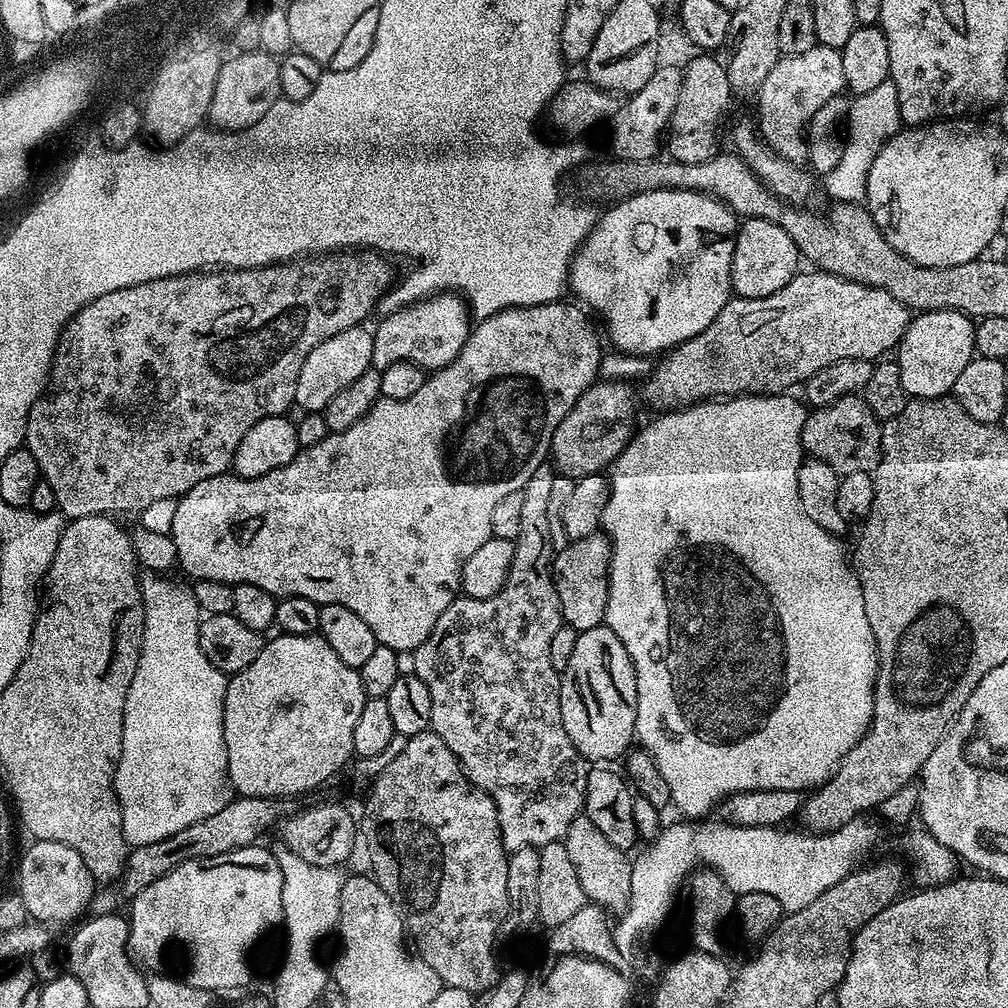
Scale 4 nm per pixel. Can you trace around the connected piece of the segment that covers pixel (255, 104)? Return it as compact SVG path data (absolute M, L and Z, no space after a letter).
M263 50L236 52L229 60L227 57L220 65L220 73L214 82L214 98L210 102L207 119L215 127L230 132L236 132L239 128L249 128L254 126L254 122L258 122L258 118L262 118L262 114L266 114L266 110L270 110L270 106L274 106L274 102L281 99L281 96L280 60L277 57Z

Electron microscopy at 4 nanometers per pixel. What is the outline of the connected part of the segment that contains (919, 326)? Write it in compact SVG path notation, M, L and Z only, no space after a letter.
M934 310L913 315L912 321L908 323L906 334L898 345L898 351L895 353L897 356L894 356L894 363L902 374L905 397L918 400L938 400L947 397L951 393L954 382L958 382L958 374L962 374L962 369L976 356L975 333L976 325L973 317L968 316L965 312Z

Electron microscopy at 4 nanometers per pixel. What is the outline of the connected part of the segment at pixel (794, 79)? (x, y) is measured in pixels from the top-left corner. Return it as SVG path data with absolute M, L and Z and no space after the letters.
M817 44L815 48L806 50L806 54L781 55L774 70L766 74L766 82L762 82L758 93L758 131L779 156L803 165L806 160L806 129L810 118L814 118L814 110L844 91L839 48L827 48L824 44Z

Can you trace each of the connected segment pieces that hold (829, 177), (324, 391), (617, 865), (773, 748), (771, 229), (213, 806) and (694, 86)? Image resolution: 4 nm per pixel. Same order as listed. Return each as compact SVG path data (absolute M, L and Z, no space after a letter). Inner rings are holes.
M891 79L882 82L882 86L866 90L866 94L855 97L848 115L842 158L838 166L834 166L834 170L830 170L823 177L823 191L825 188L833 196L831 198L833 201L842 204L860 204L864 200L870 166L874 166L874 158L878 158L878 150L895 132L900 131L901 127L898 90L893 86Z
M364 326L347 328L334 338L326 338L326 342L318 342L310 354L306 354L306 362L302 362L302 371L298 373L298 390L296 403L307 412L323 412L324 407L338 394L338 390L346 390L354 378L360 378L367 368L372 367L372 351L374 342L372 332Z
M586 814L578 815L574 822L570 822L563 841L570 854L570 862L574 862L574 870L578 870L578 882L582 882L585 897L609 913L624 912L630 902L633 863L631 859L624 857L627 856L625 849L614 846L614 842L609 842L606 834L602 834L602 830L598 830L598 826L594 826L594 822L590 822Z
M792 394L733 396L690 404L683 410L665 411L661 420L652 420L644 429L641 427L610 465L612 476L602 525L604 535L612 544L604 624L618 634L618 642L626 646L626 654L630 654L634 666L638 682L635 739L657 762L658 770L670 786L672 804L684 818L707 817L716 803L717 807L735 792L819 789L832 779L844 756L864 737L872 721L876 690L874 634L866 612L853 606L855 597L862 596L862 586L855 567L851 563L844 564L845 549L841 547L832 552L837 537L806 518L806 510L802 510L800 431L809 409L797 400ZM784 772L804 772L804 776L800 776L800 780L792 776L792 780L784 784Z
M745 219L737 227L732 259L732 291L745 300L764 300L774 290L782 290L801 267L802 257L796 243L778 226L769 220Z
M146 578L140 580L140 597L144 600L144 633L142 634L142 650L138 658L138 670L134 670L134 682L130 682L130 690L124 703L124 729L122 730L122 754L116 767L116 793L122 810L122 830L126 842L132 847L146 846L150 842L162 842L162 838L170 838L170 834L178 834L178 830L186 830L186 826L194 826L194 822L202 822L202 818L210 818L218 814L230 799L228 782L228 759L226 758L226 738L224 737L224 699L228 689L229 677L214 667L210 658L202 652L200 645L200 622L202 613L194 598L191 587L183 588L180 584L168 580L172 578Z
M696 54L688 65L683 65L682 90L678 94L678 106L666 133L666 152L678 162L706 162L717 155L716 127L728 112L728 103L734 100L732 87L728 81L728 70L712 54Z

